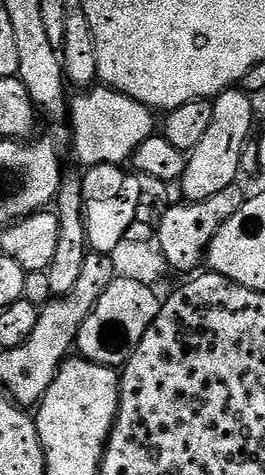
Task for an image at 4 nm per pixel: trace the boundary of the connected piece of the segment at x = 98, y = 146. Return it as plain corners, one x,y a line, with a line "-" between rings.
93,87
72,98
68,120
73,121
73,153
85,164
124,166
132,162
133,152
149,137
154,136
154,110
131,99
126,93
108,87

